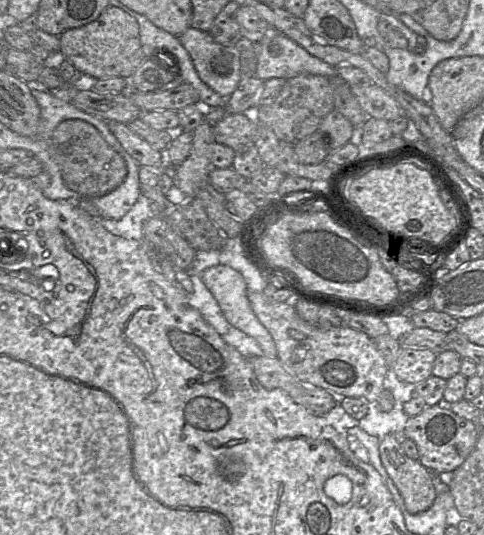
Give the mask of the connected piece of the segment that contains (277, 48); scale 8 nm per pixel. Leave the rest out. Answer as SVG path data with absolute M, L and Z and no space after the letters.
M269 27L269 33L256 46L255 77L262 81L272 78L289 79L302 74L332 78L336 69L309 54L285 35Z

